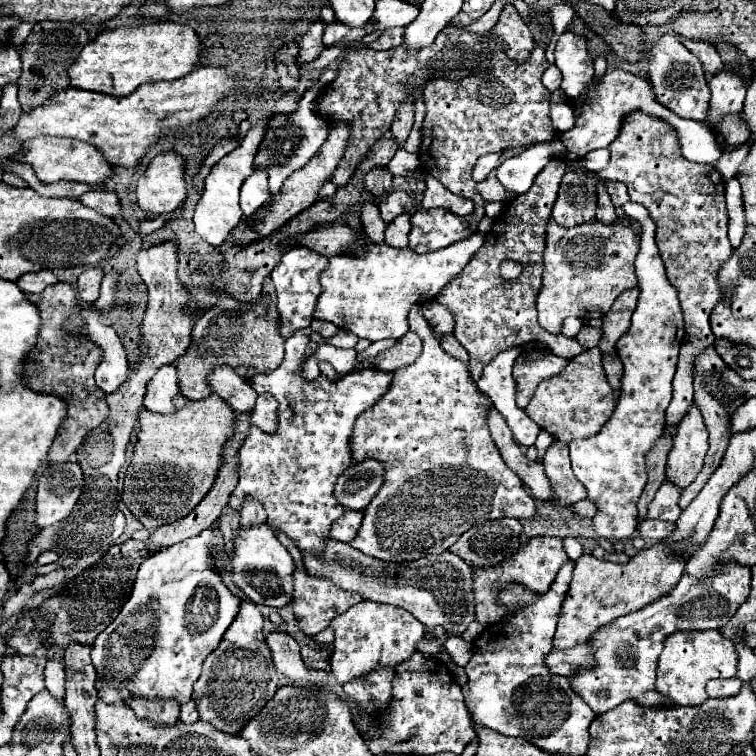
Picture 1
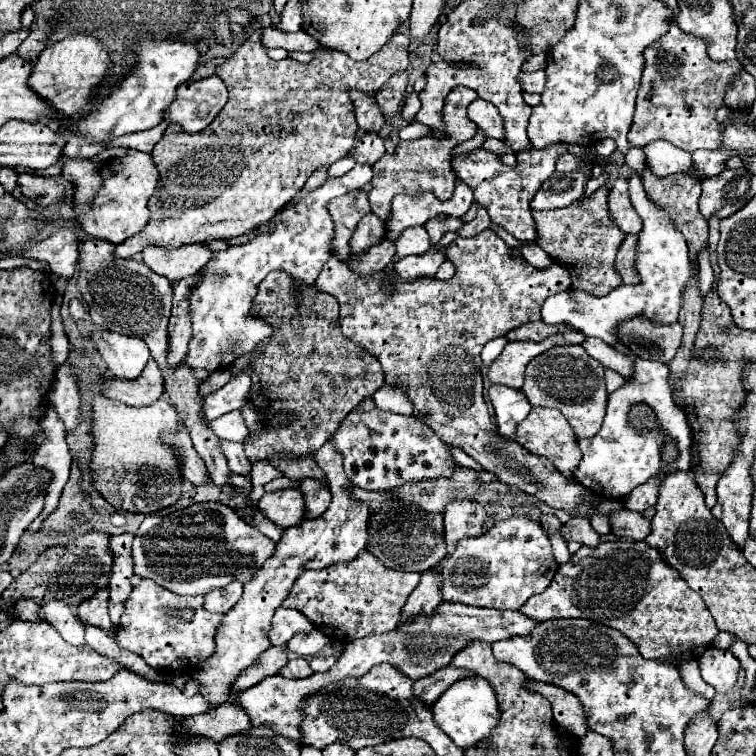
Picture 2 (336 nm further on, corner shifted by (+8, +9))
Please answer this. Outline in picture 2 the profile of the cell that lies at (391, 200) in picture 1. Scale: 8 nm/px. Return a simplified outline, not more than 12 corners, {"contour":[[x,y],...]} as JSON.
{"contour":[[367,192],[333,198],[327,206],[333,256],[345,260],[357,222],[371,212]]}

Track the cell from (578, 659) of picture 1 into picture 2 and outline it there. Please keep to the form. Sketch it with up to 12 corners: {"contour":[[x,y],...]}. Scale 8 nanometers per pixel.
{"contour":[[447,666],[413,684],[413,694],[431,706],[453,682],[475,676]]}

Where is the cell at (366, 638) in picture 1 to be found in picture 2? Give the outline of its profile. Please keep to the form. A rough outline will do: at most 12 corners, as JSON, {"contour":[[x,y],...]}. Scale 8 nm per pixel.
{"contour":[[507,518],[439,562],[443,600],[517,610],[559,564]]}

